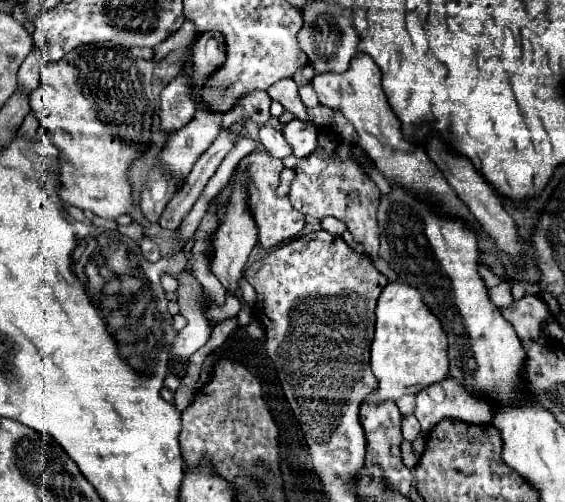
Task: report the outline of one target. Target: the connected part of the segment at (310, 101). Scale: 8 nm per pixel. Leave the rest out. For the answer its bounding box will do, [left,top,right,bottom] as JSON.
[298,84,320,108]

